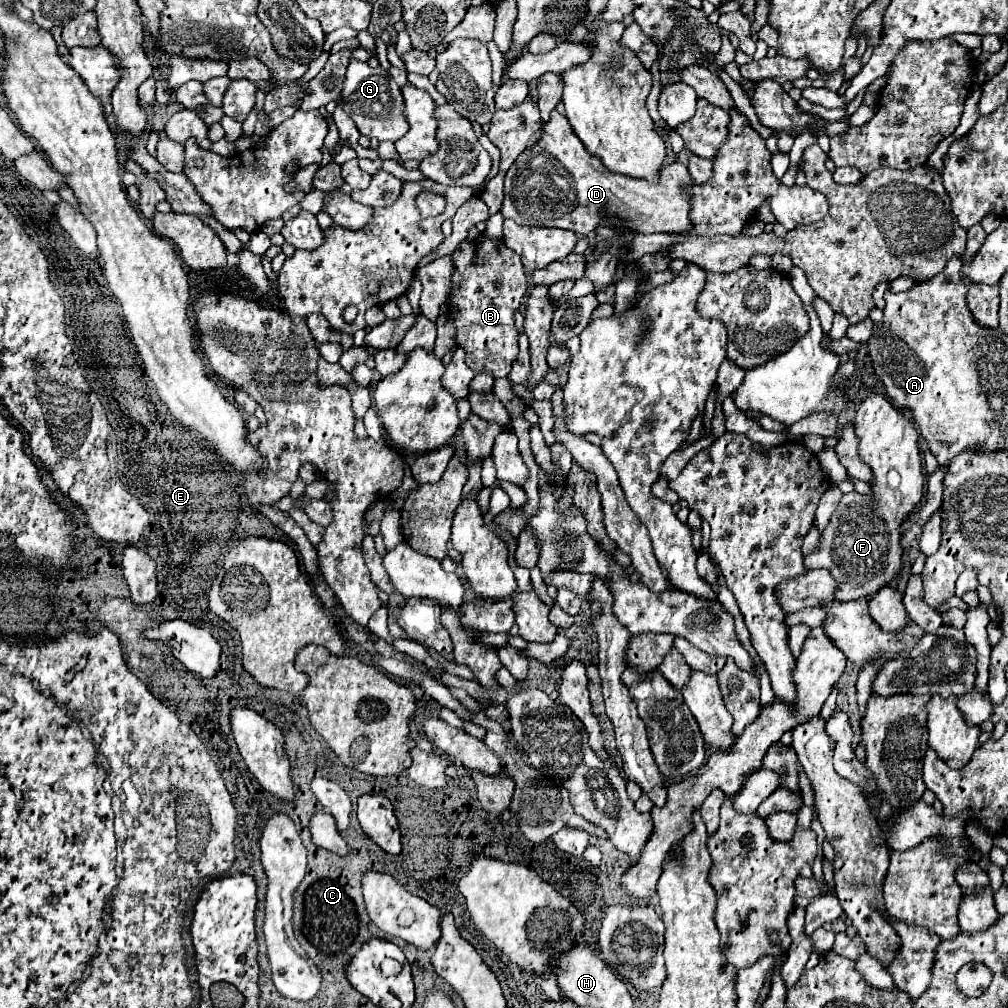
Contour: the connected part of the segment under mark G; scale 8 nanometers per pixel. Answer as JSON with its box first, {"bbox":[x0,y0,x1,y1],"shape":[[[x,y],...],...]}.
{"bbox":[342,59,408,141],"shape":[[[350,59],[344,79],[342,101],[344,101],[344,111],[350,115],[350,119],[364,137],[372,137],[378,141],[396,141],[408,131],[408,123],[404,121],[404,113],[402,113],[404,101],[400,87],[382,67],[372,69],[368,63]]]}

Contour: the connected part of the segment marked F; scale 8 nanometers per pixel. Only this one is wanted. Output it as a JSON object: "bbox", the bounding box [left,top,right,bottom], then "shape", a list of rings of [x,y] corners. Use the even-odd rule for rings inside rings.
{"bbox":[806,393,924,601],"shape":[[[870,393],[856,411],[858,455],[870,467],[870,497],[842,495],[836,513],[820,533],[818,547],[806,557],[806,569],[828,569],[840,583],[836,587],[838,601],[854,601],[876,595],[882,587],[890,587],[902,573],[900,527],[904,519],[920,505],[924,495],[924,473],[918,451],[918,429],[910,413],[896,409],[888,397]]]}

